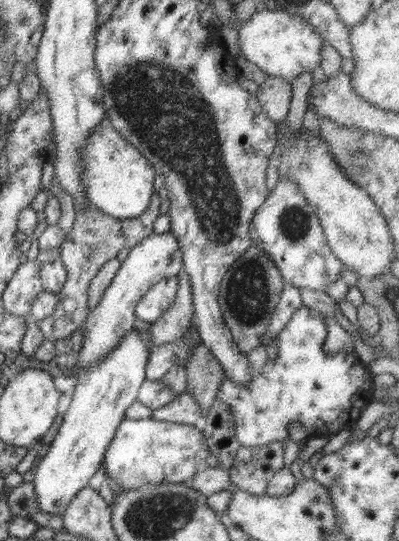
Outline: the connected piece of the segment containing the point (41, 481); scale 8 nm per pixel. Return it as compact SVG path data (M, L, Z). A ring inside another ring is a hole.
M132 329L115 349L79 372L73 400L63 415L61 427L46 456L33 468L32 484L41 512L61 516L66 505L97 473L118 425L125 419L125 410L137 400L141 384L146 380L146 363L150 356L146 341Z

